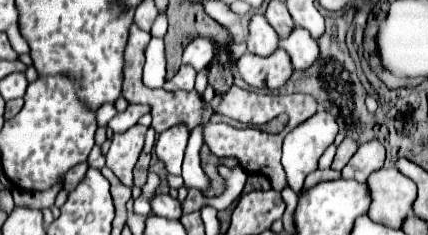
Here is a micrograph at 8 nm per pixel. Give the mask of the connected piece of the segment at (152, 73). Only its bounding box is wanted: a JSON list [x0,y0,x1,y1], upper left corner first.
[143,37,165,89]

